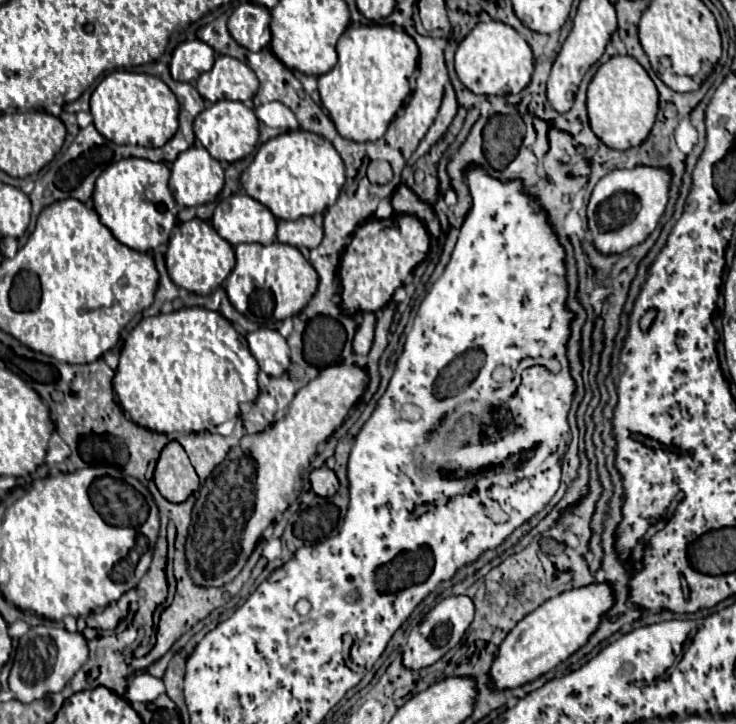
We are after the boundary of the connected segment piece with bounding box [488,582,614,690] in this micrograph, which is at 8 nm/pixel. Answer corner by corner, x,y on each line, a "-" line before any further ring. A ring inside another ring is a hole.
602,582
562,592
560,596
550,598
548,602
538,606
532,614
524,616
498,646
496,658
492,660
492,670
488,672
492,674
492,688
512,690
550,672
554,666
564,662
570,654
586,644
586,640
596,632
600,616
608,612
612,604
612,590

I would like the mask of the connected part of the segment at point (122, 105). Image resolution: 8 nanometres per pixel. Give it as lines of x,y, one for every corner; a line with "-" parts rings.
116,70
102,78
90,98
90,114
98,132
116,144
164,146
178,130
178,100
156,76

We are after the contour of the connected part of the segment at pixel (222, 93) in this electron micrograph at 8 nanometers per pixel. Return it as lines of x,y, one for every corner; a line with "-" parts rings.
218,56
212,70
204,72
196,88
204,100
250,100
258,90
258,78
244,62
232,56

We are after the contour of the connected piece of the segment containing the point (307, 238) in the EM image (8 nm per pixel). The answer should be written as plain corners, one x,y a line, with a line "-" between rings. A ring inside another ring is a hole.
304,216
298,220
280,220
278,222
278,242
312,250
322,242
322,227
316,226
310,216

